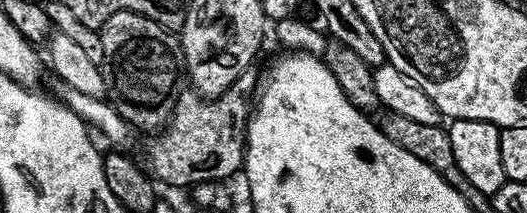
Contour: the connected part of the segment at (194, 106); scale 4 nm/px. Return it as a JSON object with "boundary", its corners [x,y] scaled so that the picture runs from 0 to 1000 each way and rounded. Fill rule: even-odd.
{"boundary":[[[476,329],[461,338],[435,423],[406,460],[387,460],[368,423],[342,427],[324,559],[307,615],[281,653],[288,657],[271,695],[269,765],[302,864],[355,892],[397,845],[429,850],[429,826],[459,793],[469,685],[469,568],[488,432],[488,376],[484,394],[480,343]]]}

